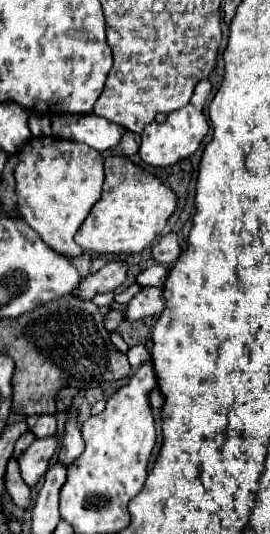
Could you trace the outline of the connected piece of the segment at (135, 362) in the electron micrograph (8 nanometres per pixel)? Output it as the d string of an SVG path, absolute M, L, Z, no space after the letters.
M138 344L138 346L130 348L126 356L128 356L128 360L130 360L132 368L138 368L138 366L142 366L144 362L150 362L150 352L146 350L146 346L144 346L144 344Z

